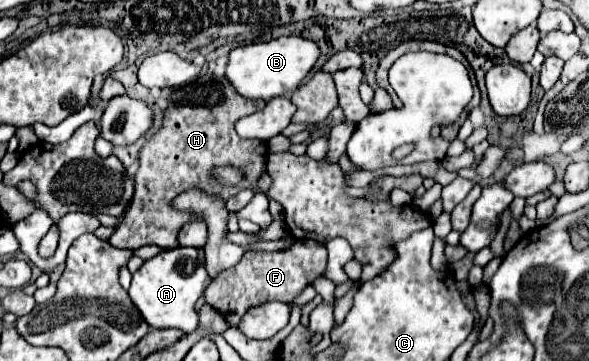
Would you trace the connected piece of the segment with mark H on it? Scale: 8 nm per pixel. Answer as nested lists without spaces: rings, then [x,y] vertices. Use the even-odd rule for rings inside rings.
[[[206,74],[192,84],[172,90],[168,102],[170,108],[164,110],[162,126],[140,148],[138,154],[140,166],[134,176],[136,180],[134,198],[124,214],[124,220],[118,224],[118,228],[108,240],[116,248],[136,250],[148,244],[156,244],[160,248],[176,248],[178,232],[184,228],[184,224],[204,220],[198,214],[172,208],[172,200],[178,194],[188,192],[192,188],[198,188],[224,202],[236,196],[242,188],[250,188],[254,194],[262,192],[258,180],[266,174],[266,158],[268,158],[266,142],[238,138],[234,122],[246,114],[262,110],[266,104],[264,100],[248,100],[240,96],[236,88],[232,88],[232,84],[228,84],[228,78],[214,78],[212,74]],[[227,165],[246,172],[242,186],[234,188],[218,186],[216,190],[212,190],[210,186],[214,180],[210,180],[210,170]]]

